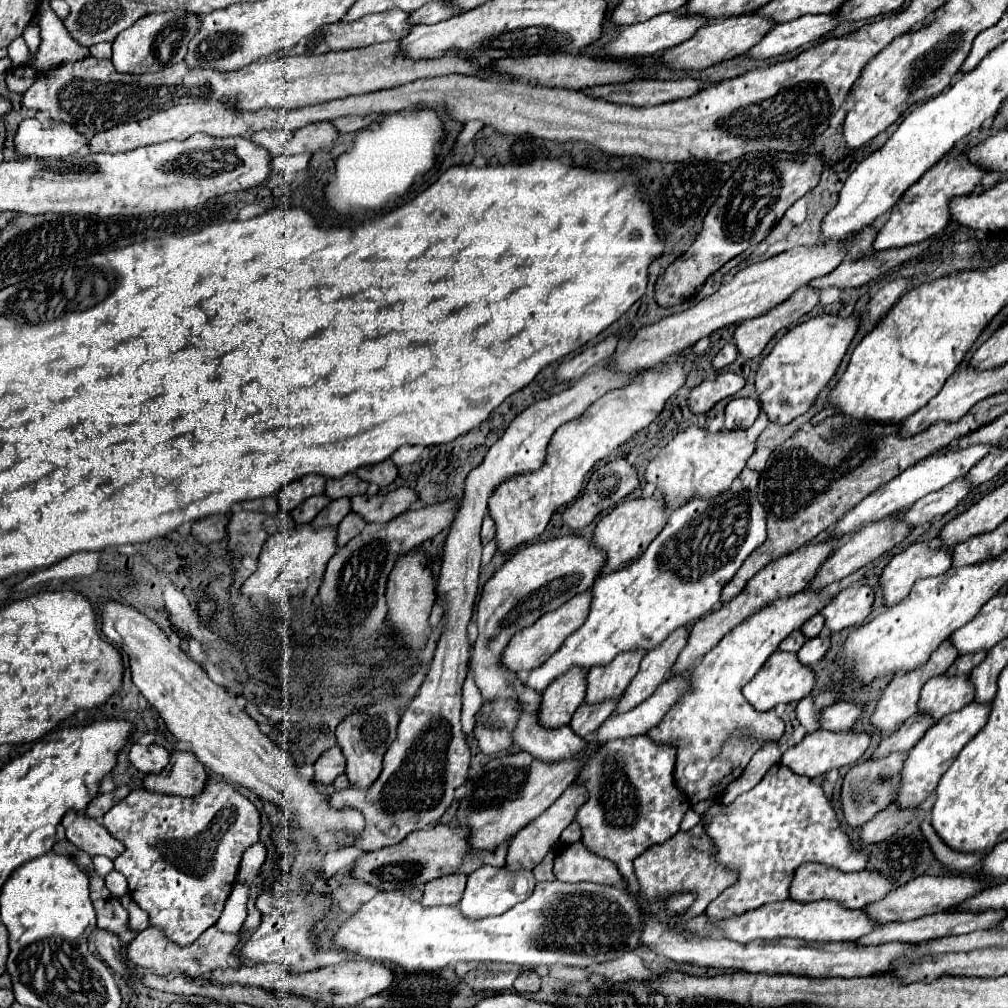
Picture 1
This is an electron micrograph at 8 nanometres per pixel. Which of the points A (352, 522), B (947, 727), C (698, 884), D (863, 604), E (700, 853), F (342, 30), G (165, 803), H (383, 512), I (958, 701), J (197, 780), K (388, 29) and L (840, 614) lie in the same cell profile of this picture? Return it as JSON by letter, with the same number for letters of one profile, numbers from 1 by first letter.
{"A":1,"B":2,"C":3,"D":4,"E":3,"F":5,"G":6,"H":7,"I":8,"J":9,"K":5,"L":4}

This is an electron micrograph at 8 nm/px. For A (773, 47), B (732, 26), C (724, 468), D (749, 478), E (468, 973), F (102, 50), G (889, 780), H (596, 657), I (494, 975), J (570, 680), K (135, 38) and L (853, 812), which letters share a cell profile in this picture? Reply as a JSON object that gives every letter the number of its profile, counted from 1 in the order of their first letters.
{"A":1,"B":2,"C":3,"D":4,"E":5,"F":6,"G":7,"H":8,"I":5,"J":9,"K":10,"L":7}

